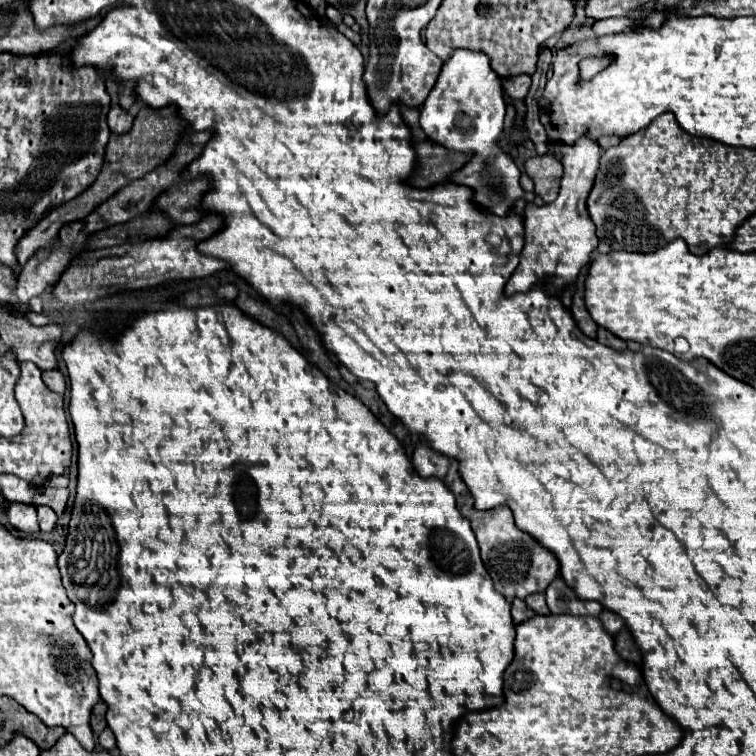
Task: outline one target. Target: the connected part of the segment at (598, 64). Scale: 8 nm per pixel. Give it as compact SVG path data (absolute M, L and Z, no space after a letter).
M585 58L579 62L579 70L581 70L581 78L593 78L599 70L603 70L611 60L609 58Z

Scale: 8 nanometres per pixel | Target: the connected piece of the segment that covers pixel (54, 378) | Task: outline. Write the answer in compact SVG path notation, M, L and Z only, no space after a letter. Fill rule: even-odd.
M45 370L43 372L43 380L45 380L49 390L53 390L57 394L65 392L65 378L63 378L63 374L59 370Z

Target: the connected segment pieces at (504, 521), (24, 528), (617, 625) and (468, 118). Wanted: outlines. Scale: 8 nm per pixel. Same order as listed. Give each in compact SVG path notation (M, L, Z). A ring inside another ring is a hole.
M421 440L415 446L413 452L413 464L417 468L417 472L421 476L435 476L441 474L443 482L449 482L449 488L453 490L455 498L457 498L457 508L459 512L469 518L471 528L477 536L477 542L481 546L481 558L483 564L491 576L491 580L495 582L495 588L507 598L527 598L529 594L535 592L545 592L545 588L551 584L553 578L559 576L559 560L551 554L551 550L543 548L535 538L531 538L527 532L519 530L515 526L513 514L509 512L509 508L505 504L493 508L493 510L485 510L479 512L473 506L473 496L469 494L469 490L463 484L463 478L459 474L459 462L453 458L445 458L441 452L435 452L425 440ZM431 456L435 456L435 460L431 460Z
M9 504L7 508L7 516L9 516L9 524L21 532L39 532L39 524L37 524L37 512L33 506L27 504Z
M603 610L601 612L601 622L603 622L603 626L605 626L605 630L609 632L609 634L617 634L621 628L623 628L623 618L621 616L617 616L617 614L613 614L613 612L609 612L609 610Z
M457 50L443 64L441 76L429 100L423 104L421 128L433 144L455 152L471 152L471 160L455 170L447 180L473 190L473 202L495 216L507 216L517 200L525 196L519 186L519 168L509 154L499 148L505 118L505 100L501 96L501 78L491 70L489 56L483 52Z

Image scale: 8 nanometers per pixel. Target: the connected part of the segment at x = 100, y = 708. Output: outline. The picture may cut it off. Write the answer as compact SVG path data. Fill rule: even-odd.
M99 700L99 702L95 704L95 708L93 708L93 714L91 714L91 728L93 728L95 734L99 734L99 732L107 726L107 722L105 722L105 712L107 712L107 709L107 704L105 704L103 700Z

